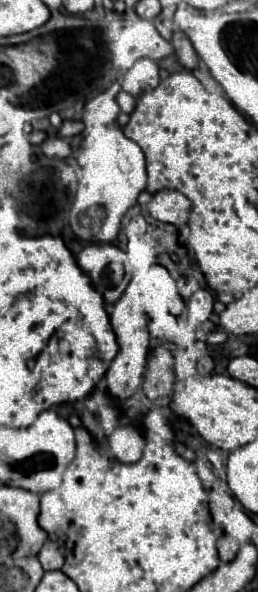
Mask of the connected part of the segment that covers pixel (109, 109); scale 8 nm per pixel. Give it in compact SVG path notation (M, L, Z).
M112 85L106 93L96 95L94 99L90 99L84 107L84 123L90 125L110 125L116 121L118 115L118 105L114 101L116 93L120 91L120 85Z

